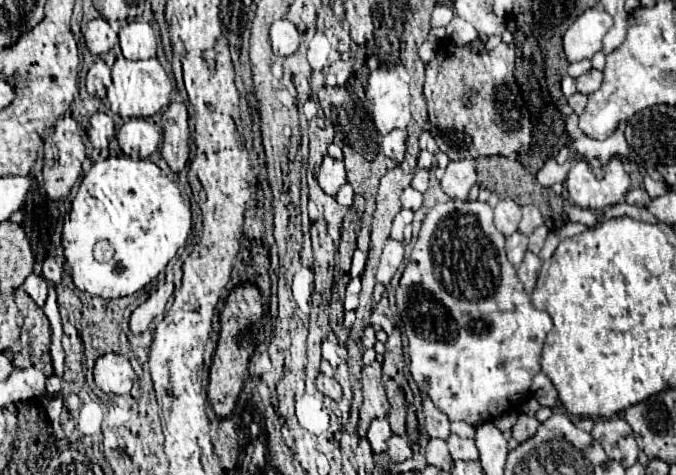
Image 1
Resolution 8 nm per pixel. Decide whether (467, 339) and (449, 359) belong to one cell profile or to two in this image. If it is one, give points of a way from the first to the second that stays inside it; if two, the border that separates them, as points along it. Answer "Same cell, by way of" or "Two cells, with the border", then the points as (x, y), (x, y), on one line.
Same cell, by way of (458, 349)

